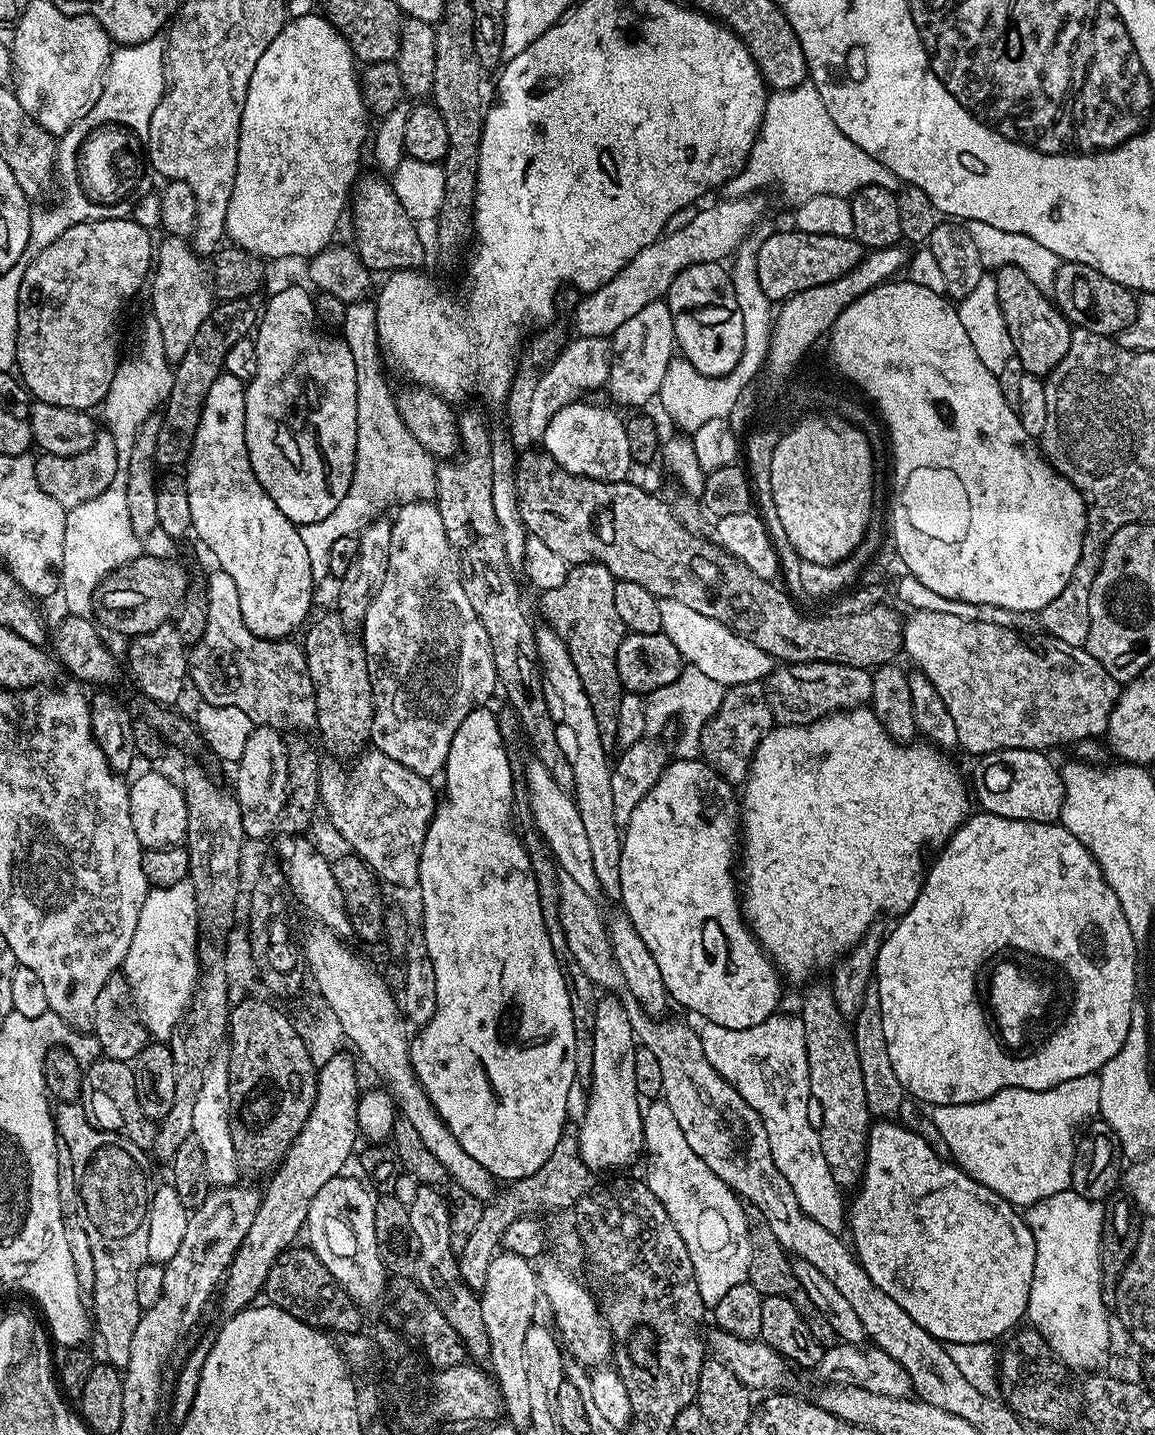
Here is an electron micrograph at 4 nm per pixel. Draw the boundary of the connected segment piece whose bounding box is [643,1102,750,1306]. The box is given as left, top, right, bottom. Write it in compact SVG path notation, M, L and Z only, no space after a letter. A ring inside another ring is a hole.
M652 1102L643 1109L643 1124L644 1124L644 1146L643 1151L648 1156L648 1168L646 1164L646 1174L648 1170L648 1188L651 1199L657 1200L665 1207L666 1214L670 1218L670 1222L677 1228L681 1234L682 1241L686 1244L686 1250L689 1251L688 1263L692 1267L692 1276L697 1282L698 1294L701 1295L701 1300L706 1306L714 1306L725 1294L734 1286L745 1283L748 1279L748 1267L750 1266L750 1242L748 1241L748 1226L750 1216L744 1213L745 1205L742 1203L741 1197L737 1196L732 1189L727 1188L720 1179L710 1170L710 1166L706 1162L702 1162L702 1158L698 1158L698 1154L694 1154L694 1150L690 1150L690 1146L686 1146L686 1138L680 1129L678 1118L674 1118L674 1110L670 1110L670 1106L663 1102Z

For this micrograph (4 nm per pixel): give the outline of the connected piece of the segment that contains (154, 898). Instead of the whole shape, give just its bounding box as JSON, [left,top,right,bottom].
[122,883,198,1042]

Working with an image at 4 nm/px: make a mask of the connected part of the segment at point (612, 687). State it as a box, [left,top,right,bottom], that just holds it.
[539,562,626,738]

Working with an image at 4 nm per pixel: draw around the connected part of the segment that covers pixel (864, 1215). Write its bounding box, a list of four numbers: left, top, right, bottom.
[846,1122,1035,1346]

